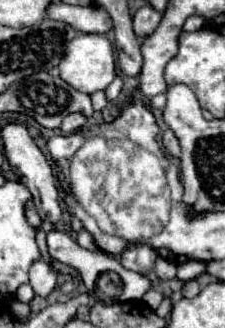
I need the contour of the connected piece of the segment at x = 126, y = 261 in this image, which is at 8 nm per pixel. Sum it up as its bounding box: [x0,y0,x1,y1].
[121,243,157,275]

